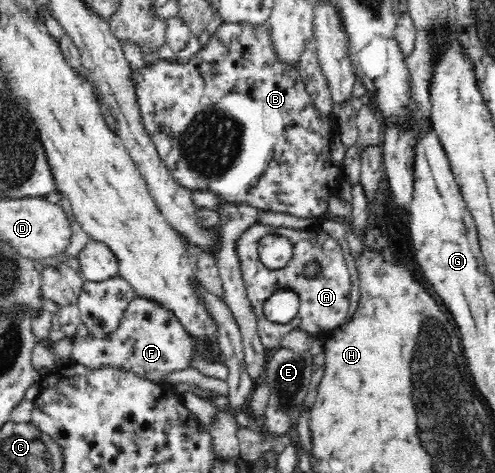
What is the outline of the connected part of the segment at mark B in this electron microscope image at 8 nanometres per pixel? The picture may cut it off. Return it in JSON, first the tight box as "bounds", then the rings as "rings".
{"bounds":[136,21,345,217],"rings":[[[225,21],[215,34],[210,36],[209,42],[199,49],[192,61],[180,63],[177,60],[158,58],[139,70],[136,80],[136,97],[139,103],[143,124],[151,140],[157,147],[161,160],[169,167],[175,180],[186,189],[213,191],[221,200],[232,203],[243,203],[266,211],[289,213],[298,217],[319,217],[327,212],[327,200],[337,193],[343,184],[343,158],[345,158],[345,144],[339,139],[339,150],[335,150],[335,121],[332,114],[321,115],[315,107],[309,91],[307,91],[304,76],[299,73],[297,64],[287,63],[279,56],[271,39],[271,27],[268,22],[259,24],[249,21]]]}

